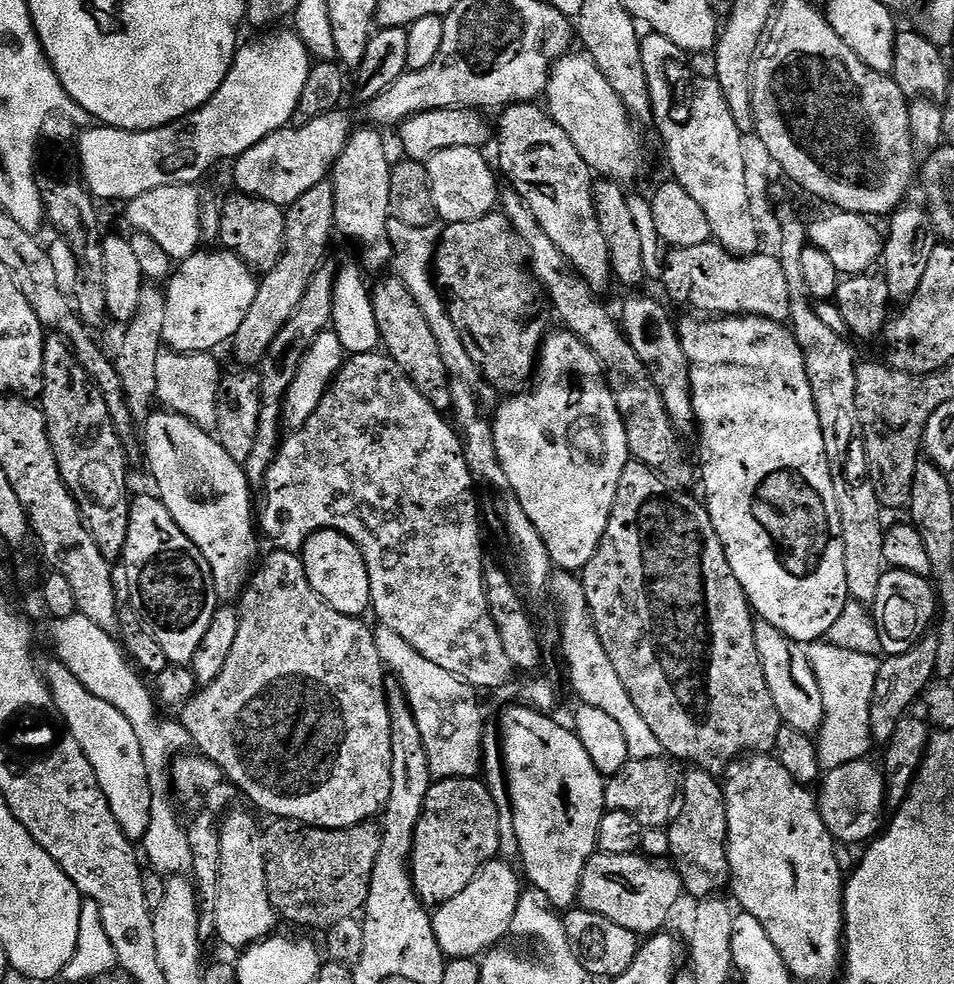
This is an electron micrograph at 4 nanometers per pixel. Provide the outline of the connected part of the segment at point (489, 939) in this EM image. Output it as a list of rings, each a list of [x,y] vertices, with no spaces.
[[[497,858],[482,866],[482,870],[474,874],[474,882],[470,882],[462,894],[450,898],[450,902],[439,905],[431,913],[434,938],[438,938],[438,946],[445,957],[454,960],[483,957],[503,941],[500,939],[504,935],[507,937],[511,933],[514,914],[522,895],[522,876],[508,864],[511,863],[507,859]]]

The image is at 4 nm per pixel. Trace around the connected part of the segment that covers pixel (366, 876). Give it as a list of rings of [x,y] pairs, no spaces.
[[[277,819],[264,832],[264,865],[266,866],[266,890],[281,921],[289,920],[300,928],[327,930],[342,922],[342,918],[356,916],[368,899],[368,887],[378,856],[379,823],[369,822],[349,828],[312,828],[296,820]]]

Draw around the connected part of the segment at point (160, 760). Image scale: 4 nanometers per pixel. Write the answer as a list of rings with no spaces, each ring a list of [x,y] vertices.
[[[79,614],[53,623],[51,626],[53,627],[52,644],[56,647],[55,659],[59,663],[65,664],[70,670],[70,674],[74,674],[74,678],[78,678],[78,682],[82,682],[82,686],[86,686],[86,690],[90,690],[90,694],[94,694],[94,698],[102,698],[102,702],[110,702],[110,706],[114,706],[114,710],[118,710],[127,720],[131,720],[134,726],[134,734],[138,734],[138,742],[142,746],[142,760],[145,763],[147,777],[150,778],[151,788],[150,823],[146,834],[140,841],[143,853],[144,850],[146,852],[146,854],[144,853],[145,859],[147,860],[148,858],[153,868],[162,874],[161,877],[191,875],[193,855],[190,853],[188,833],[183,826],[182,820],[180,824],[172,800],[172,796],[174,797],[174,785],[171,781],[170,771],[172,761],[176,759],[178,754],[183,753],[187,749],[184,747],[189,747],[192,744],[190,734],[183,724],[180,723],[179,719],[160,720],[159,714],[156,713],[158,706],[153,689],[149,685],[148,688],[144,685],[145,677],[130,663],[125,649],[113,633],[94,626],[94,622],[90,622],[90,618]]]

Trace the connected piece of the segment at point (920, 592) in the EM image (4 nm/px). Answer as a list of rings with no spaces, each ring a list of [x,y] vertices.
[[[897,570],[885,571],[882,582],[878,582],[878,598],[874,605],[881,649],[890,656],[910,650],[910,646],[917,644],[933,627],[937,612],[937,593],[925,577]]]

